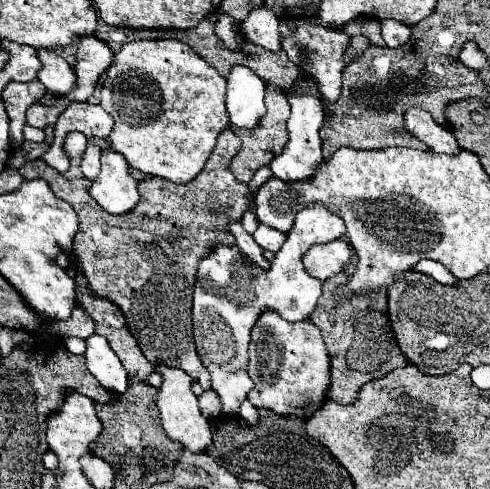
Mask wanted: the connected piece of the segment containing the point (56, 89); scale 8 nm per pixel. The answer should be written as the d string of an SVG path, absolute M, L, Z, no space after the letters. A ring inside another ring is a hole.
M38 50L44 68L38 74L38 80L46 86L46 90L54 96L66 96L78 84L74 68L58 56L54 50Z

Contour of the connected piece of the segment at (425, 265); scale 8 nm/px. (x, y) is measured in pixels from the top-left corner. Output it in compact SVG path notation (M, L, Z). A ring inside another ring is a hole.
M420 260L412 270L426 274L430 278L436 278L440 284L444 286L452 286L452 284L460 284L460 280L456 276L452 276L452 272L448 272L448 268L444 268L444 264L434 262L434 260Z

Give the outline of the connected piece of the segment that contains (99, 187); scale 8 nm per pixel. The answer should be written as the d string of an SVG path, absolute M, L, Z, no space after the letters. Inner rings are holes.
M102 152L102 172L92 182L90 194L110 214L130 212L140 202L138 180L130 174L130 164L118 152Z

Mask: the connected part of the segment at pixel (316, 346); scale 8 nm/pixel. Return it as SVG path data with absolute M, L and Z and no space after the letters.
M266 310L252 328L250 364L248 374L254 380L254 388L248 400L256 408L266 408L282 416L312 416L326 400L330 358L324 346L320 330L310 322L286 322L276 312Z

